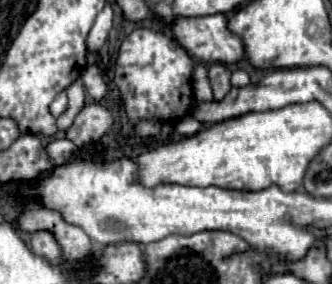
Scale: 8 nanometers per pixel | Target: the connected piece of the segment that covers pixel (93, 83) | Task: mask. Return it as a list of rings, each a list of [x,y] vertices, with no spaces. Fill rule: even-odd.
[[[88,66],[82,72],[82,82],[86,92],[94,98],[94,100],[102,100],[106,96],[106,82],[104,82],[104,70],[100,66]]]

